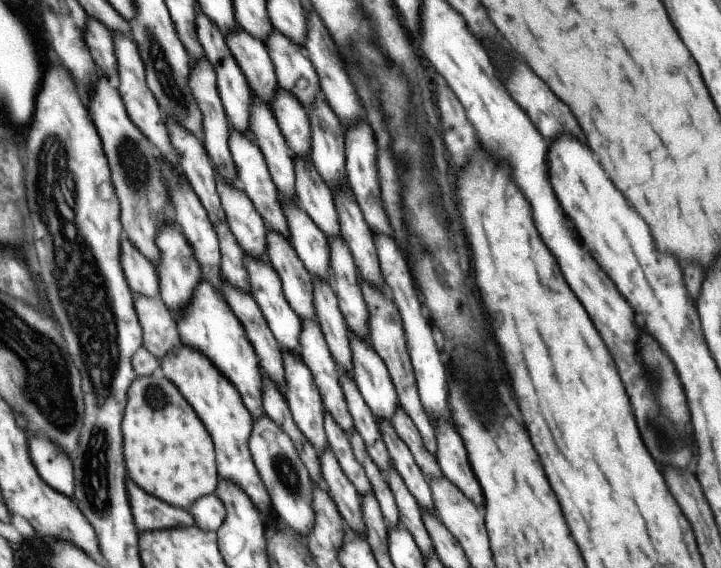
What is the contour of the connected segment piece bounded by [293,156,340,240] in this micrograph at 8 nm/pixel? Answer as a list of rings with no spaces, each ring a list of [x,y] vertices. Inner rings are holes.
[[[293,156],[293,163],[296,205],[307,213],[307,216],[314,222],[315,226],[319,227],[319,230],[326,236],[327,240],[329,237],[339,237],[338,214],[334,209],[333,194],[330,188],[317,174],[315,167],[311,164],[308,157]]]

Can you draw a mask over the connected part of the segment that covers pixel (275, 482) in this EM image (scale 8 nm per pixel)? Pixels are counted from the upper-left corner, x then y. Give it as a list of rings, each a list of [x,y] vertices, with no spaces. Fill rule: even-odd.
[[[257,417],[253,419],[249,449],[278,520],[296,533],[304,537],[308,536],[313,530],[315,521],[314,510],[311,506],[313,486],[311,486],[310,474],[303,466],[290,435],[285,434],[282,427],[276,425],[269,417]]]

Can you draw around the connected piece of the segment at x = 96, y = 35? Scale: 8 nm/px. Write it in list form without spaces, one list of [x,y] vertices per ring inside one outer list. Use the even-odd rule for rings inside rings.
[[[88,17],[85,36],[85,42],[89,45],[99,70],[101,70],[104,75],[107,75],[111,82],[117,82],[117,72],[115,72],[116,58],[114,32],[109,27],[106,27],[100,20]]]

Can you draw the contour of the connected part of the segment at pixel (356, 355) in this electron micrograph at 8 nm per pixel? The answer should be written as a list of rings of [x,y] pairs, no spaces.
[[[349,328],[348,341],[352,358],[352,367],[349,372],[359,394],[377,421],[387,419],[390,422],[397,402],[386,364],[368,340],[364,341],[349,331]]]

